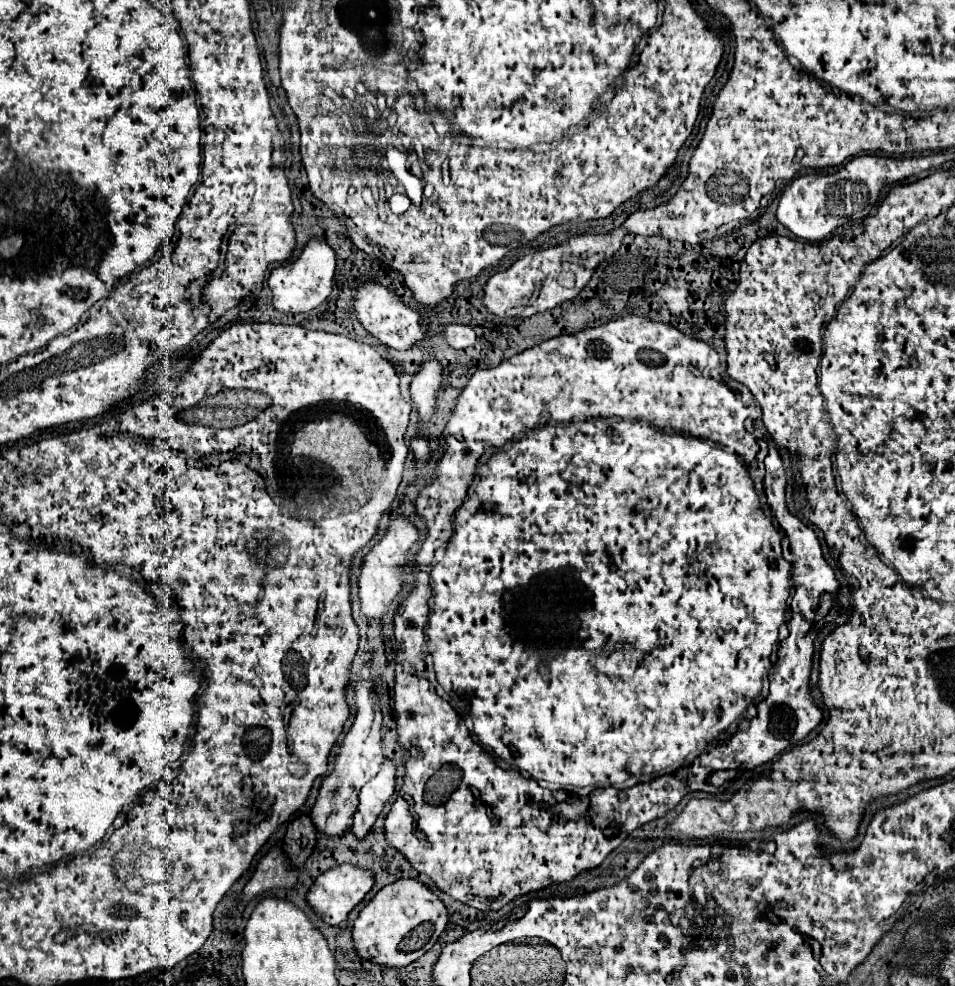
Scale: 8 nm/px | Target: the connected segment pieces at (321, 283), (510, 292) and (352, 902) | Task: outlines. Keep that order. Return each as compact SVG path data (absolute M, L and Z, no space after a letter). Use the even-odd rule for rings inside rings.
M310 238L302 254L292 264L282 264L270 272L268 286L272 290L272 304L280 312L308 312L316 306L320 306L330 290L332 290L332 276L336 268L336 252L328 246L324 238Z
M550 248L540 250L536 254L520 258L518 262L514 262L502 274L494 274L484 286L484 304L492 314L496 314L500 318L510 318L510 316L524 318L524 316L532 316L532 314L538 314L538 312L546 312L554 306L578 296L580 290L588 284L592 272L594 272L592 268L586 268L582 264L560 260L554 248L552 250ZM562 272L572 272L574 274L574 286L572 288L560 284L560 274Z
M340 864L336 868L326 870L324 874L320 874L316 878L316 882L312 884L306 900L324 922L340 924L342 920L348 918L350 910L354 906L358 906L362 902L362 898L372 890L374 882L376 882L376 876L370 868L360 868L360 866L354 866L354 864Z

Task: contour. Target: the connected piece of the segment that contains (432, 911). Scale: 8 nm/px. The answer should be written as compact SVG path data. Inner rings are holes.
M400 878L400 880L384 886L382 890L378 890L376 896L364 906L364 910L360 912L360 916L354 922L352 936L356 942L356 950L362 958L368 958L368 960L372 960L380 966L388 966L388 968L404 968L436 944L440 934L446 930L448 920L450 920L450 914L446 910L446 904L424 882L414 880L414 878ZM428 920L432 920L436 924L436 930L434 930L430 942L416 952L402 952L398 946L404 940L404 936L410 930L414 930L418 924L428 922Z

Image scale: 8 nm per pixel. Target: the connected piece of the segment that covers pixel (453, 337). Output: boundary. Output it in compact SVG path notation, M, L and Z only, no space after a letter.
M450 324L446 330L446 340L452 348L460 350L460 348L468 348L476 342L476 332L472 326L466 326L466 324Z

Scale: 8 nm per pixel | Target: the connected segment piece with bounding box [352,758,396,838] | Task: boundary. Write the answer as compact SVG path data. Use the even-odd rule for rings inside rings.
M384 758L380 772L360 790L360 804L352 824L352 832L356 834L356 838L364 838L370 832L384 804L394 794L394 786L396 786L396 762L392 758Z

